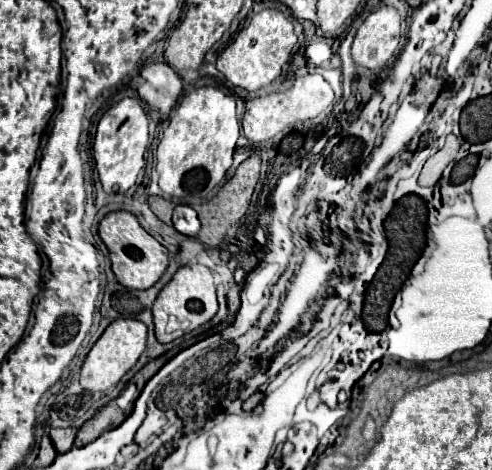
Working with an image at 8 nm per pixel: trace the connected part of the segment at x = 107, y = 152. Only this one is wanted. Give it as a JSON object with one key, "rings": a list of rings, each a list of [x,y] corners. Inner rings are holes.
{"rings":[[[123,98],[115,106],[105,110],[105,114],[97,124],[97,132],[93,140],[93,160],[101,186],[107,194],[127,192],[135,184],[137,176],[145,172],[147,148],[149,148],[147,116],[137,98]]]}

